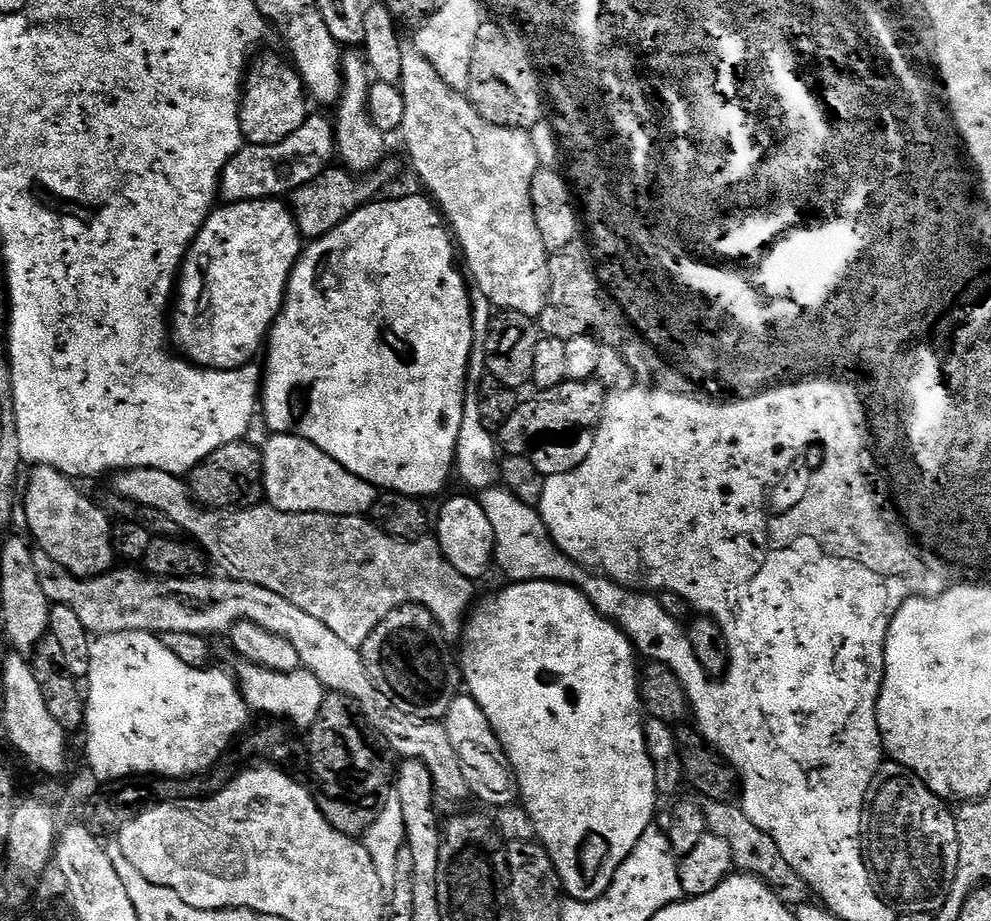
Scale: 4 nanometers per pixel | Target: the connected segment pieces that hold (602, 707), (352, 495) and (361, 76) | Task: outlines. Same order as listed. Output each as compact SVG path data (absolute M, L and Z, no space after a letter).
M521 580L507 586L509 588L502 589L497 596L488 596L471 609L462 633L464 649L460 652L458 668L467 695L473 696L478 706L482 706L482 714L486 714L498 742L502 742L502 750L506 750L506 758L516 775L519 799L534 822L536 840L543 844L558 870L560 885L571 899L597 900L606 894L610 882L616 880L618 866L629 860L634 846L640 844L642 834L653 827L655 820L652 819L656 816L656 768L646 746L646 705L642 699L642 672L636 669L638 653L632 639L613 620L606 619L575 584L560 584L557 580Z
M291 432L272 434L262 444L264 495L267 503L283 512L321 512L335 516L363 516L376 506L378 490L370 482L350 474L330 454L318 450L314 442Z
M345 51L342 56L342 71L344 73L344 88L340 92L338 107L335 109L335 111L337 110L336 116L334 115L338 160L353 174L367 174L379 168L380 163L386 158L386 152L384 152L386 136L380 131L380 127L372 121L368 111L368 95L374 80L370 75L363 51Z

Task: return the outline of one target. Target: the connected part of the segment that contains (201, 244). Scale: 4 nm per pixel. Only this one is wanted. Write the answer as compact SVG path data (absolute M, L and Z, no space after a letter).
M283 199L243 200L220 207L208 215L208 221L188 247L184 265L180 267L174 307L170 312L170 340L198 368L234 370L245 368L257 359L259 352L261 355L288 293L292 267L302 251L302 237L291 207Z

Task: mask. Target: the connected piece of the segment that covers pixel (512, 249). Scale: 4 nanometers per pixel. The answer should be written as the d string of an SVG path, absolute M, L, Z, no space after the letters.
M402 43L402 91L402 137L412 159L412 168L428 187L427 195L442 209L462 253L471 283L479 292L486 294L493 309L538 318L548 305L550 253L542 242L542 234L538 234L538 222L534 218L530 198L534 174L541 165L529 133L522 128L509 128L506 124L491 124L487 115L483 111L480 113L467 100L469 97L465 93L456 92L442 82L438 70L434 70L415 43Z

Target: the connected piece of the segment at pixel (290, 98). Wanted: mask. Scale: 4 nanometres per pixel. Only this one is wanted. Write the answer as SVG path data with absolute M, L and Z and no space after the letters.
M283 55L260 56L251 61L242 85L240 125L248 144L277 144L298 130L310 115L304 79Z

